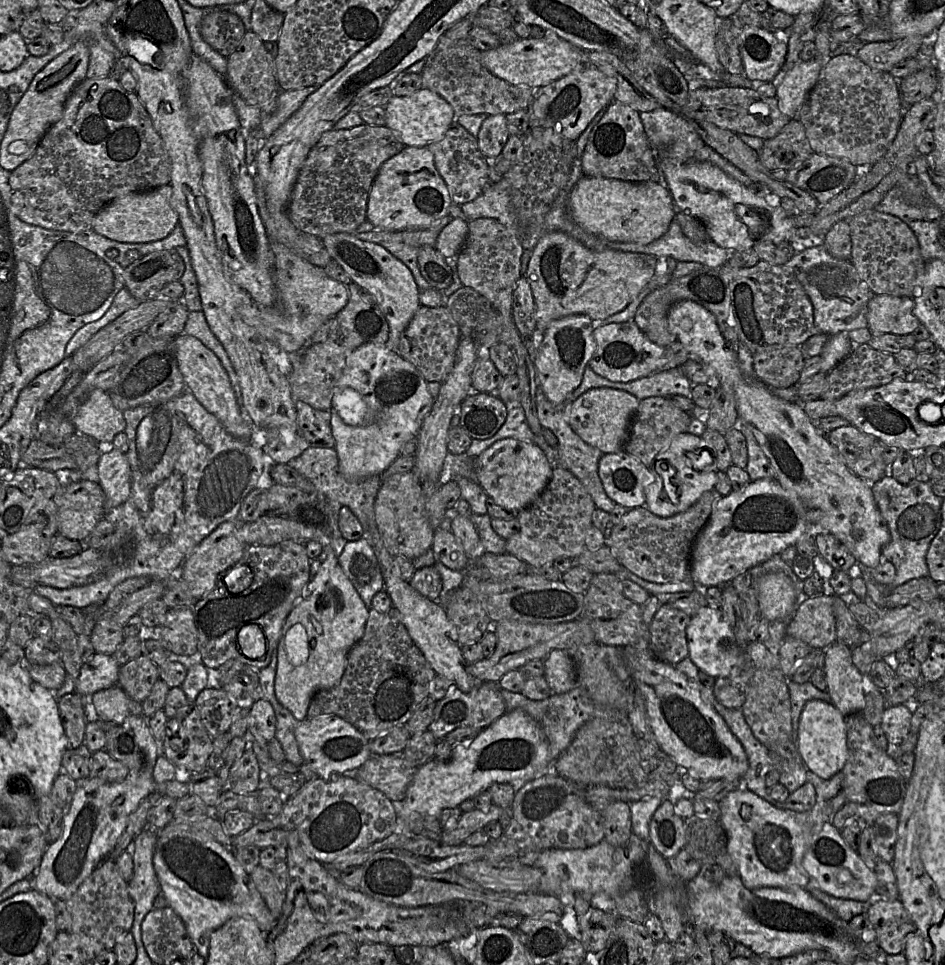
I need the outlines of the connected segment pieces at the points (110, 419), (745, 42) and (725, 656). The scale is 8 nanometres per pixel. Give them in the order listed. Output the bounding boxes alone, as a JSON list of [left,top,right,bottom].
[[72,389,125,443],[738,27,787,82],[686,605,740,679]]

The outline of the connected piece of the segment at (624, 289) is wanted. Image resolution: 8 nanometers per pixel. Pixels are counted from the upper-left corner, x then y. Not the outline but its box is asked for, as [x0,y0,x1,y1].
[525,232,657,333]

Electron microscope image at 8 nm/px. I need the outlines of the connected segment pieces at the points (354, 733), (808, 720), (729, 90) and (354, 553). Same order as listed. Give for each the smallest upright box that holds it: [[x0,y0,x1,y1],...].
[[294,715,372,780],[796,701,848,780],[681,84,791,140],[338,537,384,609]]

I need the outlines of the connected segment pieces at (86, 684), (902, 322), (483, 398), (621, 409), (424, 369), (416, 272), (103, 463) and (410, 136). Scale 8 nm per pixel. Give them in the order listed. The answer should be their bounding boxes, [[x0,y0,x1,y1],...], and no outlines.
[[75,653,120,698],[867,296,920,335],[460,391,507,439],[568,388,639,454],[397,305,460,382],[356,214,452,291],[98,446,131,510],[385,88,456,147]]

